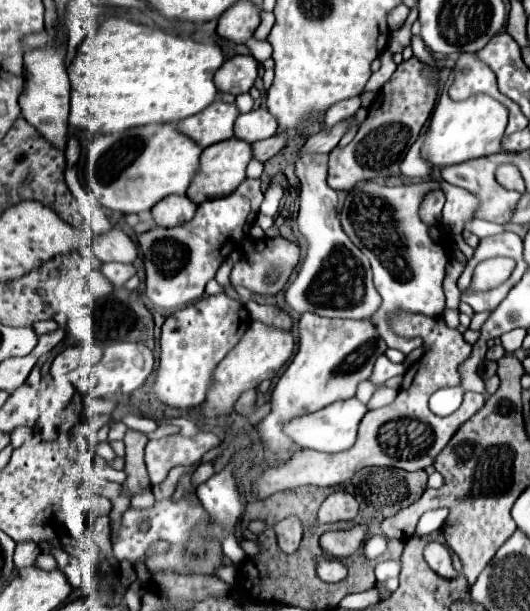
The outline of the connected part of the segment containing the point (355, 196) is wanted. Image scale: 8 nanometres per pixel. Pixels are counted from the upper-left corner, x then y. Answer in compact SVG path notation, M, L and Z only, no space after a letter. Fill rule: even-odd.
M361 181L347 193L343 209L339 213L343 231L369 257L375 287L383 297L381 309L369 321L377 327L388 348L397 349L405 355L422 347L423 341L420 337L408 340L395 335L389 327L389 317L395 313L441 315L445 309L443 245L435 243L429 237L429 227L419 219L417 213L423 195L433 189L439 189L437 181L409 183L399 187Z

